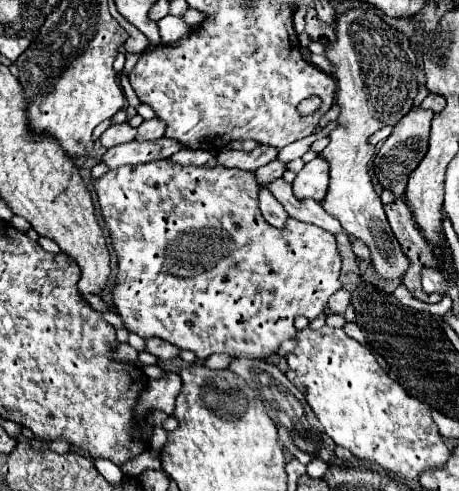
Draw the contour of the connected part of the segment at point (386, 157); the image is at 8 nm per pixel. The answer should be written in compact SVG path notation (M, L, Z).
M413 107L391 131L391 135L385 139L385 143L381 145L381 149L375 155L375 177L379 179L379 183L393 191L395 197L403 197L403 185L407 181L407 177L411 175L411 169L415 169L415 165L419 165L419 161L425 157L427 153L427 141L429 141L429 127L431 127L431 119L433 119L433 111L421 109L421 107Z

